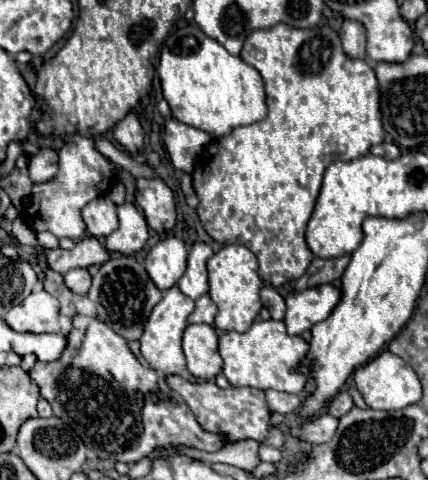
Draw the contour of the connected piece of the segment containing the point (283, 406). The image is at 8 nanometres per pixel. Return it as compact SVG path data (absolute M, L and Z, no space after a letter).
M309 378L309 382L305 384L305 388L299 394L287 394L287 392L279 392L279 390L265 390L267 396L267 404L273 412L281 412L281 414L291 414L295 412L307 396L311 396L315 390L315 380Z

